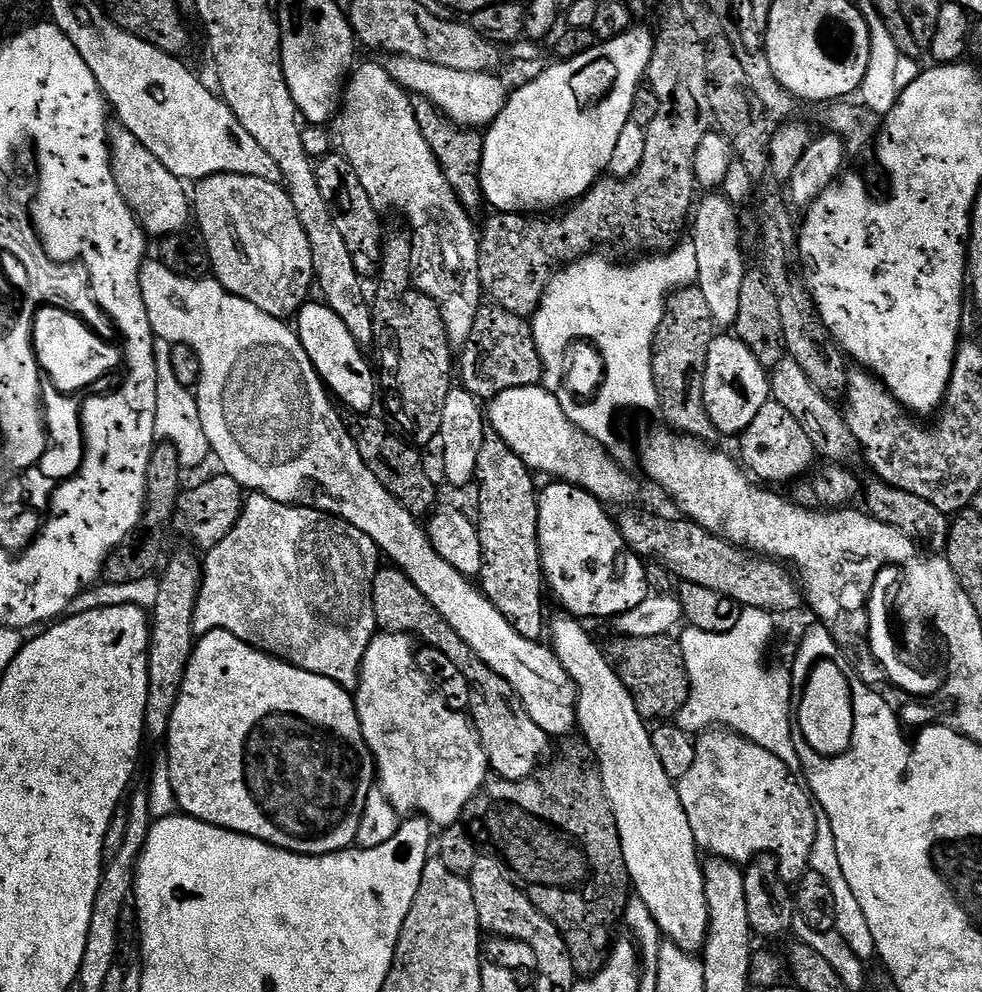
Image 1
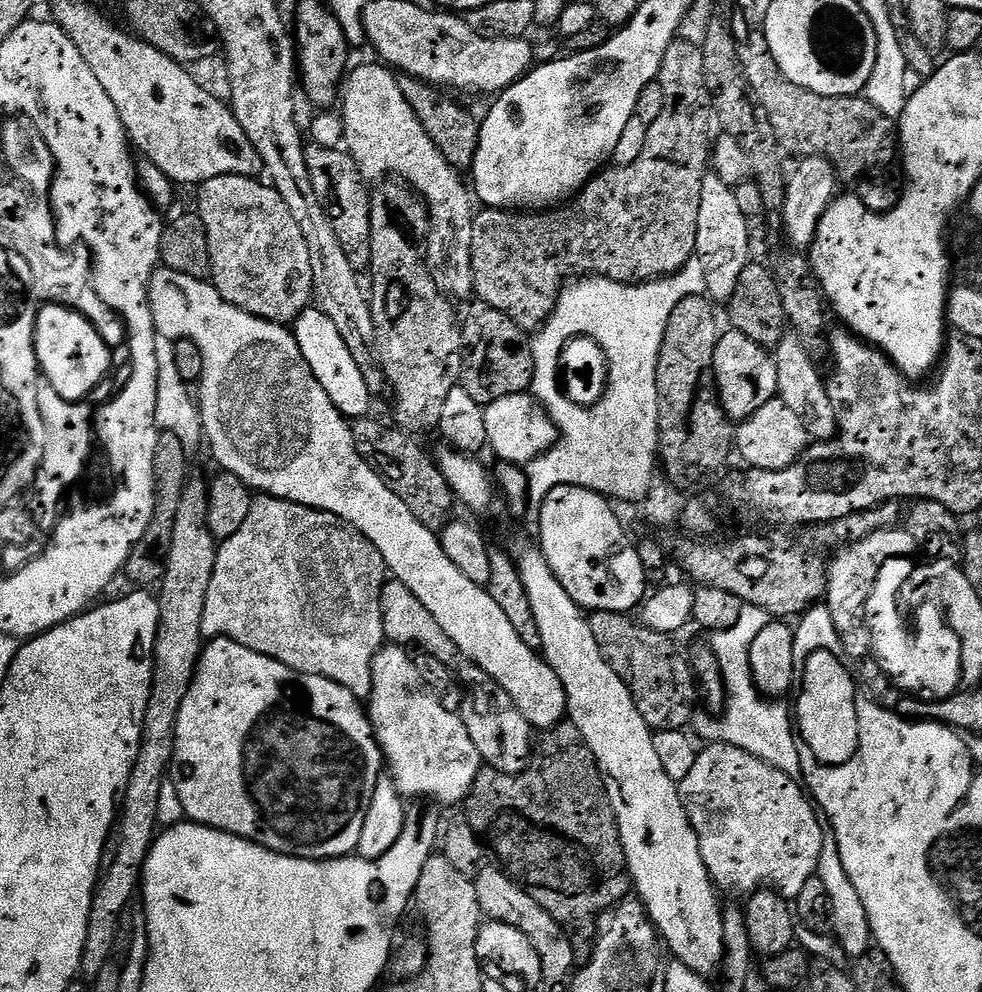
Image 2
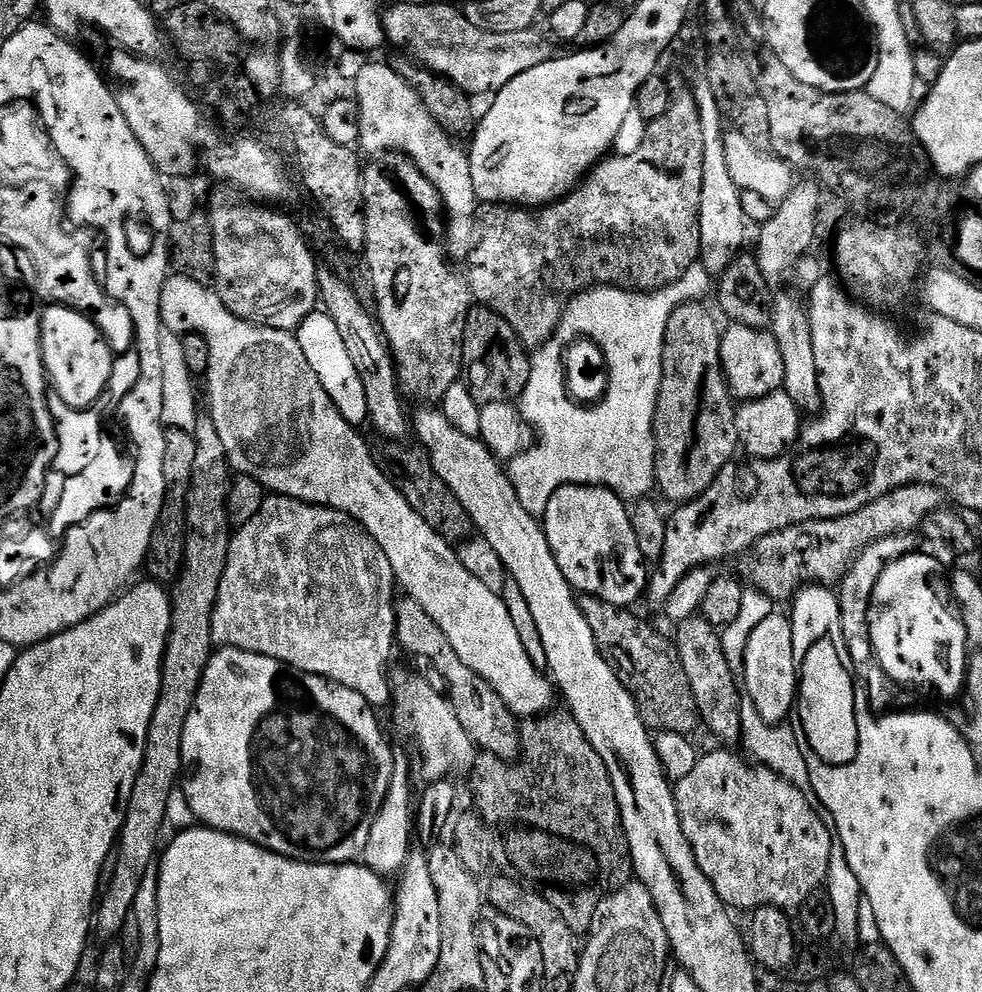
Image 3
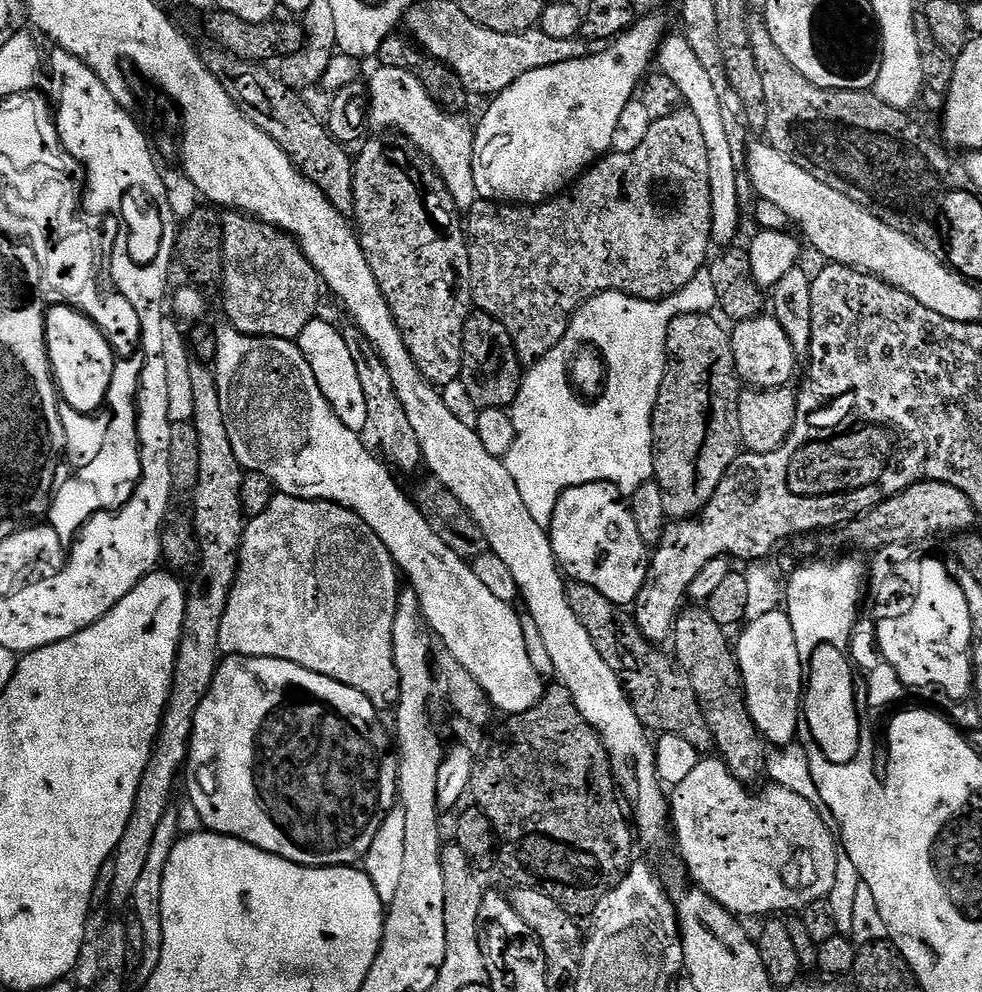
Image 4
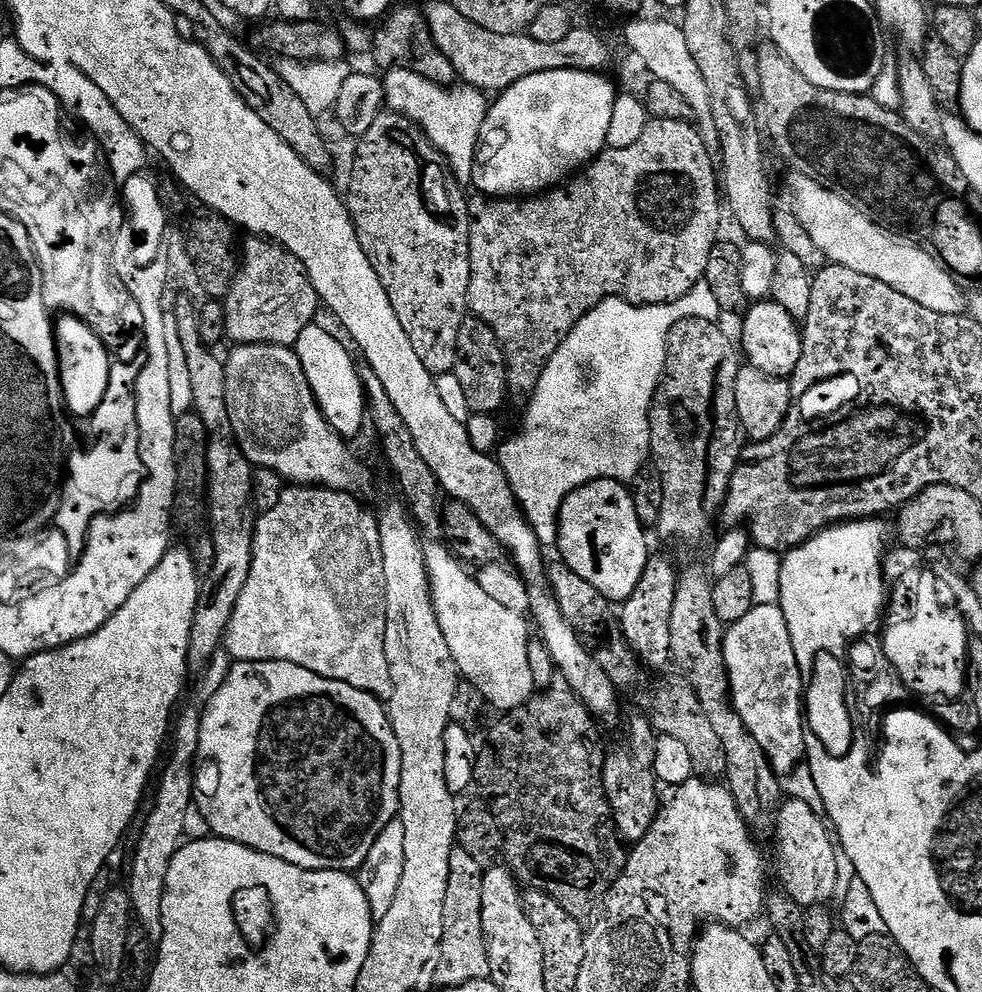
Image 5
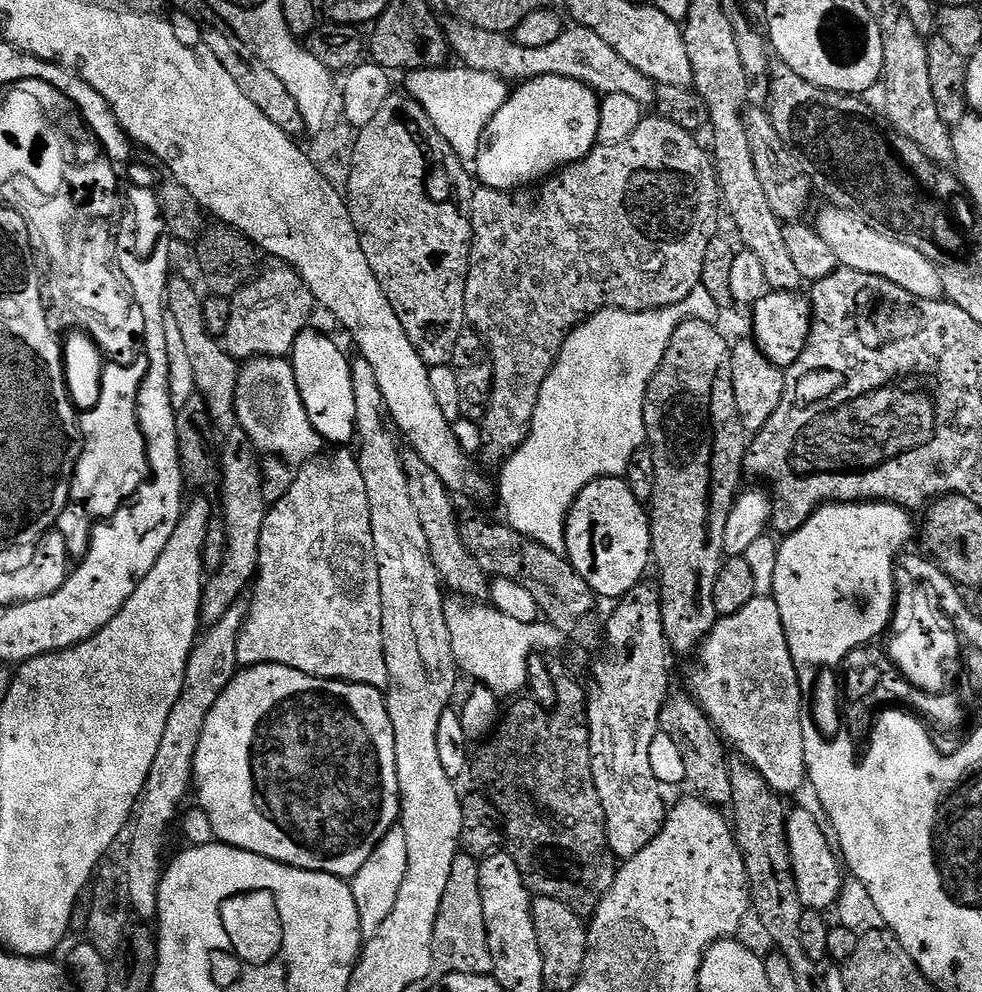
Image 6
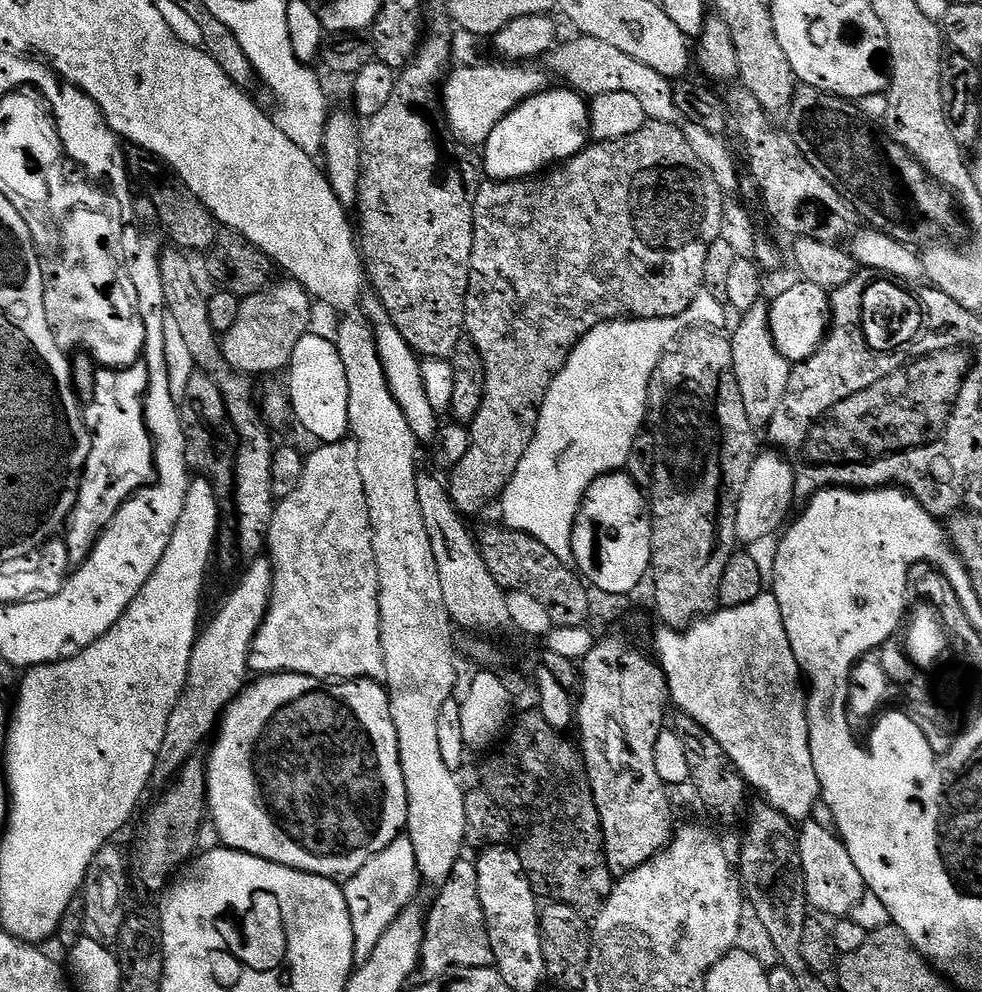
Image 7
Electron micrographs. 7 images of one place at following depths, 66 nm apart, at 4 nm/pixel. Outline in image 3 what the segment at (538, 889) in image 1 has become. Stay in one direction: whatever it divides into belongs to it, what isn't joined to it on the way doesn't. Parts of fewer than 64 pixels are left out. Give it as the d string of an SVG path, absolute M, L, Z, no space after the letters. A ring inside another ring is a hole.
M549 710L539 716L525 719L521 723L520 754L517 759L511 762L499 760L497 756L489 752L477 755L476 762L472 765L470 773L470 779L472 779L472 796L474 798L474 808L484 808L484 820L487 820L486 826L493 840L493 861L495 867L503 875L510 876L514 880L519 880L527 888L537 889L540 895L546 898L546 902L550 902L550 906L554 906L554 910L558 910L562 914L562 918L566 918L566 926L570 926L572 932L584 934L591 929L592 919L598 910L598 906L607 896L617 892L619 888L624 887L625 884L633 879L634 869L630 846L624 833L622 814L616 801L610 774L606 770L606 766L602 762L598 750L594 750L594 746L590 746L590 738L586 738L582 726L578 726L578 722L574 719L572 713L567 710L556 711Z

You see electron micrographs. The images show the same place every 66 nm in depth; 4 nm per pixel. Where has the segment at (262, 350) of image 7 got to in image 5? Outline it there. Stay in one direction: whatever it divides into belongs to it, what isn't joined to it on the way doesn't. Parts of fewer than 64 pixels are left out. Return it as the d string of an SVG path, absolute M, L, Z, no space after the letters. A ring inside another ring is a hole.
M249 235L248 241L243 241L242 255L238 260L238 271L236 277L232 280L232 285L228 291L226 299L223 301L224 309L226 310L226 330L228 331L227 339L233 345L237 344L283 344L285 346L295 345L298 334L302 334L302 330L306 330L308 324L313 323L317 319L316 311L321 311L322 305L320 302L320 295L314 290L314 286L308 277L308 271L304 269L304 264L294 254L290 254L285 250L281 244L275 243L271 240L265 240L259 236Z

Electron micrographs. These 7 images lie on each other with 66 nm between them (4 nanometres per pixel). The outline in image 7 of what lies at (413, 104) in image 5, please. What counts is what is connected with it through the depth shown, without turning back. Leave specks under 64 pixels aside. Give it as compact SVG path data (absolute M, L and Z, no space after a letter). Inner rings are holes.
M499 63L476 64L473 68L453 67L443 81L442 111L445 121L452 135L465 146L482 146L490 138L494 126L498 126L506 114L513 112L523 100L529 100L549 87L549 77L543 71L540 73L532 68L536 66Z

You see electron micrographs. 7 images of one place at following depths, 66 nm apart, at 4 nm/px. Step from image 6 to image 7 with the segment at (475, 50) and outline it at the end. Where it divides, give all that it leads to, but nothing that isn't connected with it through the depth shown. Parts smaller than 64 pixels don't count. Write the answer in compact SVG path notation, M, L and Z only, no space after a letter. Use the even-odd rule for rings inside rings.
M577 35L575 39L568 40L565 44L564 41L557 43L556 47L548 53L547 71L553 77L561 76L564 79L561 81L567 82L585 98L595 98L602 94L631 94L632 97L638 98L638 102L642 102L649 120L676 124L681 119L679 110L674 106L672 93L674 84L669 77L658 74L658 70L650 70L650 66L638 62L638 58L630 58L630 54L622 54L622 50L609 46L599 38Z

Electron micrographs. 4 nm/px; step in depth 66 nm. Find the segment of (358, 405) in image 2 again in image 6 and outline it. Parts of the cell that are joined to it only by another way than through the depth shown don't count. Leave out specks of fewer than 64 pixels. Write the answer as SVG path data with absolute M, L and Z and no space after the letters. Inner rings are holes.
M309 326L304 329L303 332L298 334L298 338L294 342L294 346L292 347L292 351L290 353L290 359L292 362L292 369L294 370L294 374L296 375L296 381L298 382L298 390L302 394L302 402L306 406L306 414L310 414L310 420L312 425L316 430L318 430L319 434L323 439L329 444L336 444L332 446L348 446L351 442L353 443L354 437L356 436L356 403L354 402L354 382L352 381L352 366L349 360L349 357L344 357L344 352L339 348L338 345L335 344L334 341L331 340L328 336L323 336L320 332L315 332L315 327Z

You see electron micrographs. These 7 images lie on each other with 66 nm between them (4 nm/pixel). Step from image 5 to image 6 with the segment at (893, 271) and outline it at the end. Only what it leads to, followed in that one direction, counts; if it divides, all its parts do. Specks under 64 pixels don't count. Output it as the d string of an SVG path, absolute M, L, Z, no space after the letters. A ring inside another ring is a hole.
M843 207L822 209L818 223L820 236L830 245L830 250L834 250L837 261L843 267L853 268L862 274L878 274L902 286L902 290L910 290L910 294L918 298L939 300L944 296L944 276L937 265L899 236L869 222L859 211Z

